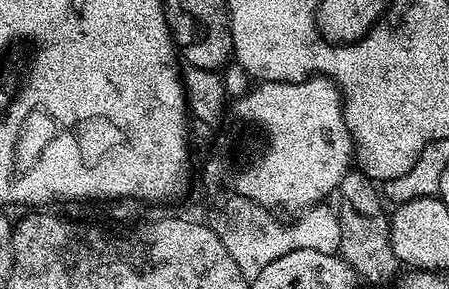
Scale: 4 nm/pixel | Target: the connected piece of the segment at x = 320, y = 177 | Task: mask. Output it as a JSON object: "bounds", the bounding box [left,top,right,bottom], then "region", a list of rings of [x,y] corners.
{"bounds":[228,77,354,213],"region":[[[311,77],[302,79],[298,83],[263,83],[251,86],[245,94],[240,94],[233,100],[232,111],[234,107],[234,120],[230,123],[230,135],[228,141],[233,147],[238,147],[238,172],[234,172],[231,178],[237,176],[238,182],[233,184],[233,190],[239,196],[247,199],[254,195],[251,203],[256,203],[261,207],[267,208],[270,205],[281,205],[281,207],[292,207],[297,213],[306,210],[307,207],[313,207],[315,204],[321,204],[326,198],[325,195],[333,196],[338,190],[340,181],[351,170],[352,156],[354,154],[354,140],[350,137],[350,131],[346,123],[342,120],[342,92],[337,83],[332,79],[325,77]]]}

